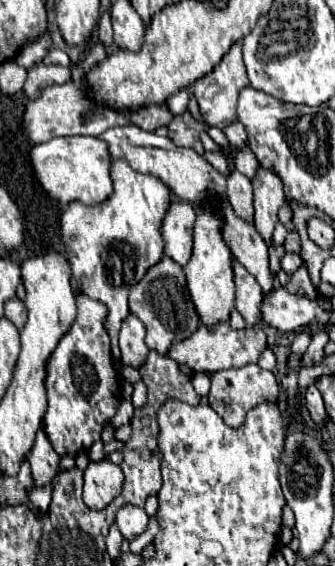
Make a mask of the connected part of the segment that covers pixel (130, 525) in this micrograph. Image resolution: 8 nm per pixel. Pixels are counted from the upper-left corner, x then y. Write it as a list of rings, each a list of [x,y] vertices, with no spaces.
[[[124,505],[118,515],[116,515],[116,525],[120,529],[120,533],[132,541],[136,535],[140,535],[146,525],[148,525],[148,515],[144,511],[144,507],[138,505]]]

